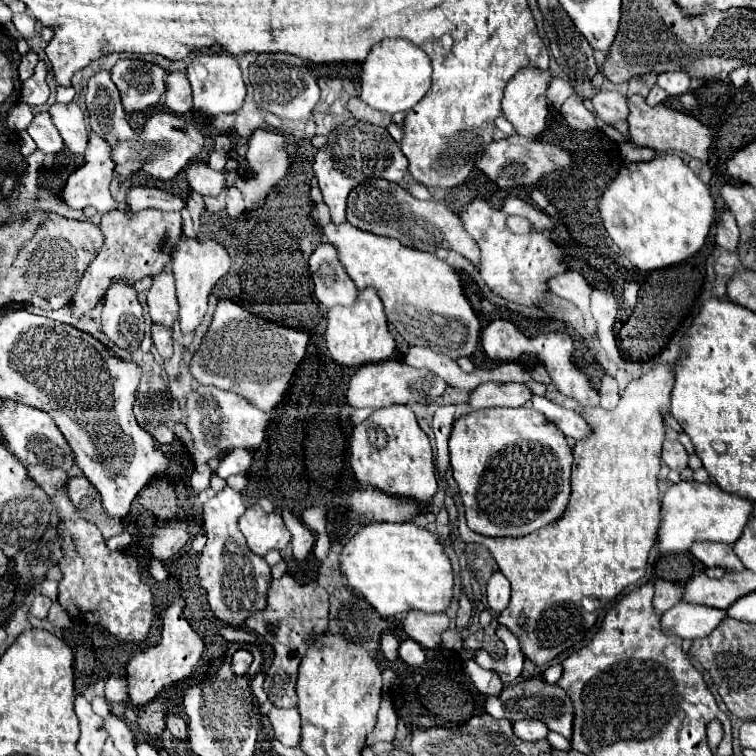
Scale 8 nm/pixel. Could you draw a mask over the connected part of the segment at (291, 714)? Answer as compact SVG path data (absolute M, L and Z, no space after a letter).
M273 708L269 712L269 720L281 744L299 746L301 742L301 718L297 708Z

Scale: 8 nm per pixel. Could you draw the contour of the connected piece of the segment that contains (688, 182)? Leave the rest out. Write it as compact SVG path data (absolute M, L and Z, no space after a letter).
M665 154L649 162L625 162L603 190L599 214L607 234L629 262L651 272L679 264L703 246L715 218L715 204L707 184L677 154Z

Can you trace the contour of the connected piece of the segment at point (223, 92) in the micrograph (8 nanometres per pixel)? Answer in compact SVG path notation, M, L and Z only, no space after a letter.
M211 54L211 56L197 56L187 66L187 78L193 86L193 102L195 110L207 116L223 114L223 112L237 112L245 100L245 84L243 74L233 56L227 54Z

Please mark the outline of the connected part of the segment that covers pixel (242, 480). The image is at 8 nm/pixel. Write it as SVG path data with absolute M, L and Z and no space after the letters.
M246 472L239 473L239 474L230 476L229 478L227 478L226 481L227 481L227 484L231 486L234 490L243 491L248 485L249 476L247 476Z

